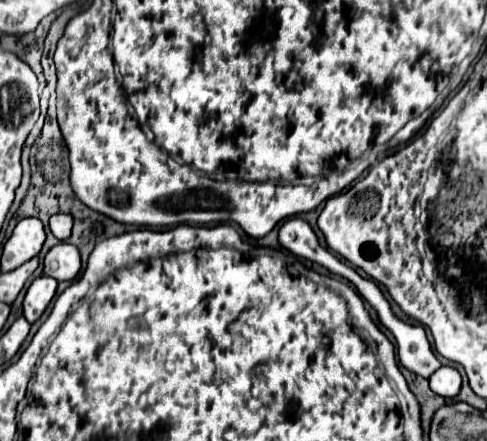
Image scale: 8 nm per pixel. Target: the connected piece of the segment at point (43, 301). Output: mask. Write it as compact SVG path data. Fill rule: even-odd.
M47 275L35 279L29 285L25 301L23 301L23 315L29 323L35 323L43 315L43 311L55 297L55 291L57 291L57 281Z

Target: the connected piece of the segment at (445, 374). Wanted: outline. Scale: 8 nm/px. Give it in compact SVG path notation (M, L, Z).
M439 367L431 377L429 377L431 389L441 395L441 397L457 397L461 389L461 375L455 367Z

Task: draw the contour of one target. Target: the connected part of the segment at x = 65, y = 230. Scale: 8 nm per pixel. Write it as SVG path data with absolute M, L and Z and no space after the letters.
M57 213L51 217L49 225L51 225L53 235L59 241L67 241L71 235L71 229L73 229L73 215L71 213Z

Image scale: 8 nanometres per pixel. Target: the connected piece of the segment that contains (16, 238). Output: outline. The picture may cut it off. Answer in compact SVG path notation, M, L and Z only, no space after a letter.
M29 217L19 221L17 227L13 229L13 235L3 247L1 271L13 271L25 261L37 257L43 243L45 243L45 229L39 219Z

